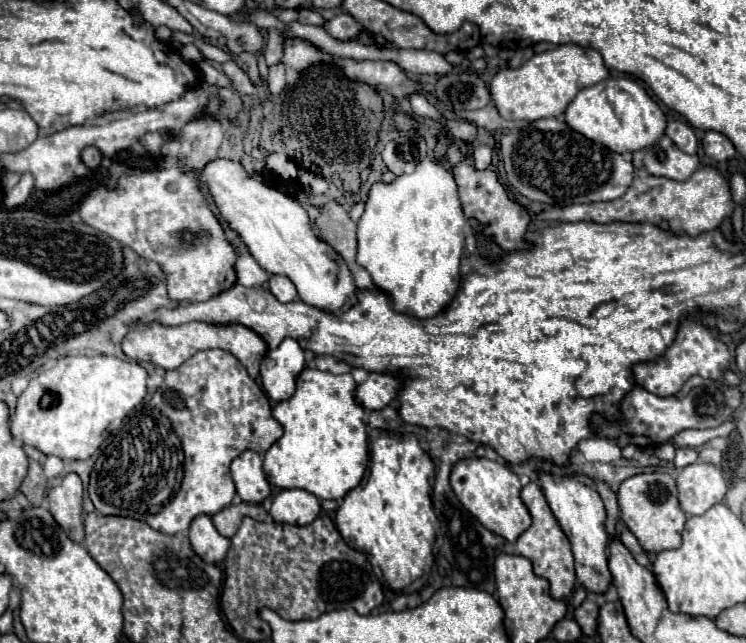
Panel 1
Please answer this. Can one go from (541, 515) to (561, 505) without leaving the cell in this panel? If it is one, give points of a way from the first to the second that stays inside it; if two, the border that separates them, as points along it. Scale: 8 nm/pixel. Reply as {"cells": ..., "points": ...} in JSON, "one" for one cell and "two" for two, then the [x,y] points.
{"cells":"two","points":[[538,482],[560,528],[562,528],[570,541],[578,584]]}

